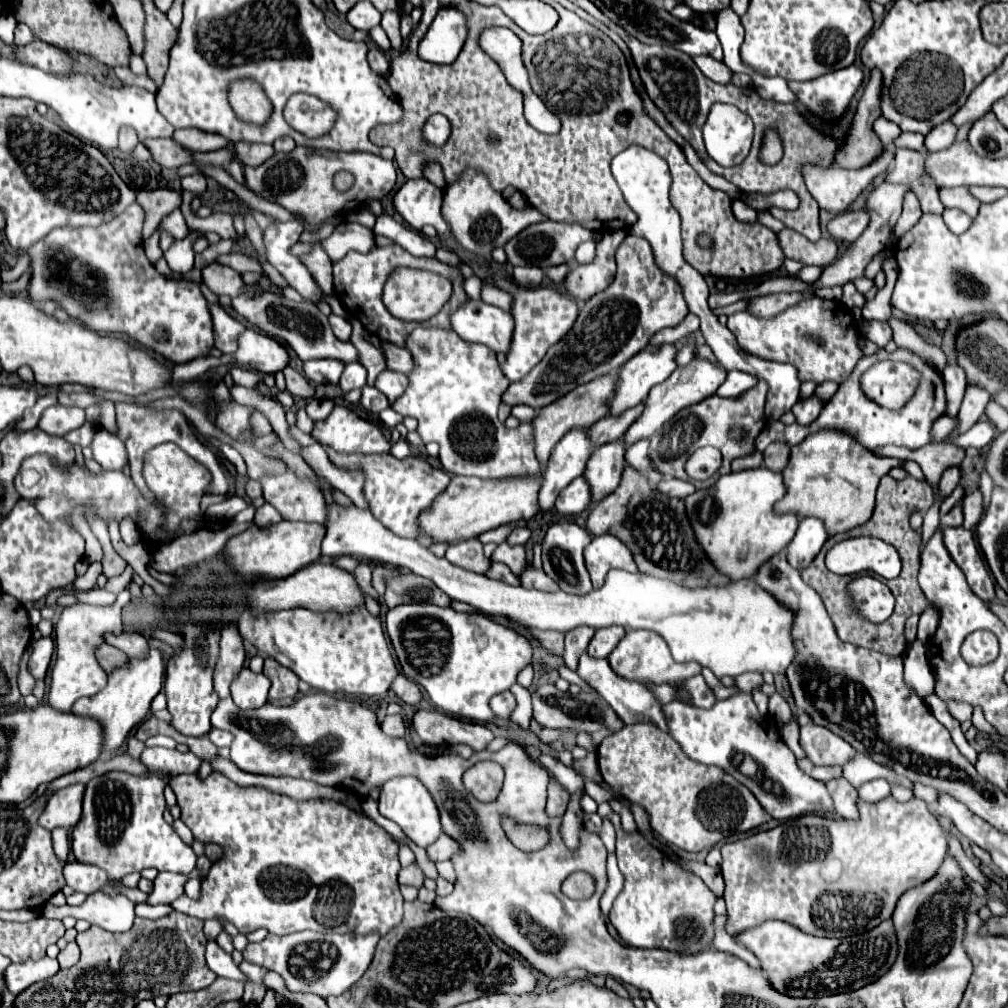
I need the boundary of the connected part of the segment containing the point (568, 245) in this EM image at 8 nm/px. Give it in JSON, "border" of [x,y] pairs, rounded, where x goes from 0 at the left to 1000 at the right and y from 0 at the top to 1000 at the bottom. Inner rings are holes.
{"border":[[[542,218],[542,220],[534,220],[524,224],[522,228],[518,228],[516,232],[512,232],[502,244],[502,254],[504,260],[508,264],[536,264],[536,266],[544,266],[544,264],[554,264],[554,262],[562,262],[569,256],[571,246],[577,240],[595,240],[597,234],[591,232],[575,222],[567,222],[567,220],[550,220],[550,218]]]}

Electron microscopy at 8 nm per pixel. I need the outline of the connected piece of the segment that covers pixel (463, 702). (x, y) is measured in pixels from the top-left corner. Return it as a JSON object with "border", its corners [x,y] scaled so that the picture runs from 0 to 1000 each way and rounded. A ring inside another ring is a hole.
{"border":[[[399,599],[385,605],[383,625],[399,667],[407,675],[417,677],[438,706],[470,716],[488,716],[492,712],[484,694],[504,685],[512,677],[514,667],[526,659],[528,653],[528,641],[520,631],[476,607],[452,607],[431,599]],[[474,653],[476,659],[470,659]]]}

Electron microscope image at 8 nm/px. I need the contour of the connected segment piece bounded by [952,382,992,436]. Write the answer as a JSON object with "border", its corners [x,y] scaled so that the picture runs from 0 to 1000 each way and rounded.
{"border":[[[960,381],[958,385],[958,391],[956,391],[956,397],[954,397],[954,403],[952,403],[952,409],[950,409],[950,417],[952,417],[952,423],[944,429],[946,431],[954,431],[958,429],[960,425],[964,425],[970,415],[976,411],[980,399],[984,399],[984,393],[980,387],[976,387],[974,383],[970,381]]]}

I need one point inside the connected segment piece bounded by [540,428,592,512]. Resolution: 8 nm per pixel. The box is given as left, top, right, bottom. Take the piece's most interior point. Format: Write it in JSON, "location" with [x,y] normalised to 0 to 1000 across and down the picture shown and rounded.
{"location":[563,457]}

